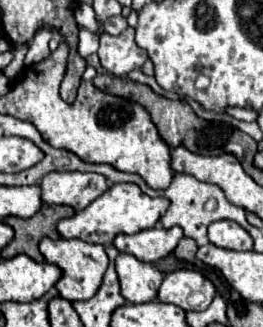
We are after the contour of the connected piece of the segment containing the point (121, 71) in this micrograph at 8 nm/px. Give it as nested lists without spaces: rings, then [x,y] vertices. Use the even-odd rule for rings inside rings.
[[[128,27],[120,35],[102,33],[98,57],[100,57],[102,67],[116,77],[126,77],[130,71],[140,69],[144,65],[144,61],[148,59],[146,51],[134,43],[132,27]]]

